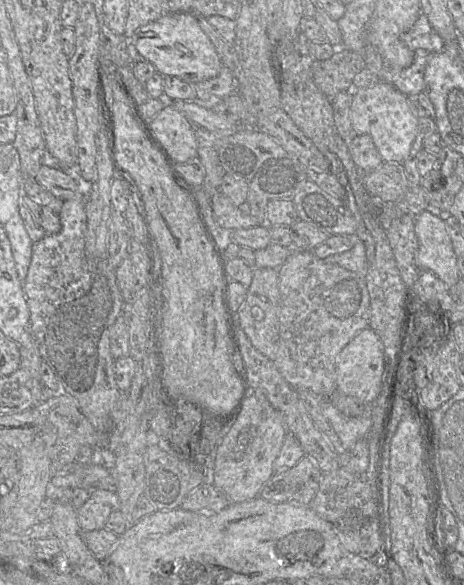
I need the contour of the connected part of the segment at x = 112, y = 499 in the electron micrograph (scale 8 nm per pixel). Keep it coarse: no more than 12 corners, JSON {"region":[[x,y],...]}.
{"region":[[93,489],[77,509],[81,530],[104,529],[119,510],[113,489]]}

